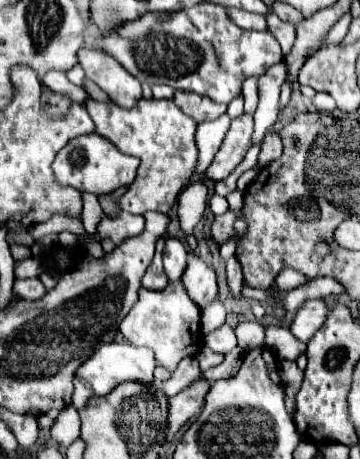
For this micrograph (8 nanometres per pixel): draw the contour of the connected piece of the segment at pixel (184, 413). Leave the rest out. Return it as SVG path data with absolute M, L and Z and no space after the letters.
M196 379L192 385L188 385L186 389L182 389L180 393L176 393L174 397L170 397L170 433L168 441L174 437L174 433L194 415L200 413L202 405L204 405L204 397L210 389L210 383L206 379Z

